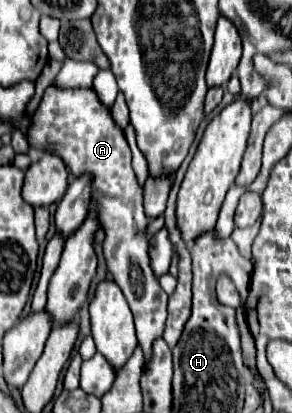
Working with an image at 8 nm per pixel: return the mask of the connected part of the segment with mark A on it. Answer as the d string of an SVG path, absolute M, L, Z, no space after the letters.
M48 86L32 116L28 142L32 148L44 148L58 154L72 176L84 172L94 176L90 206L96 208L102 228L106 230L106 264L134 314L138 346L144 352L144 364L148 364L152 360L152 344L164 332L168 296L160 288L158 278L152 278L152 270L148 270L148 236L144 234L148 218L142 206L142 188L136 182L130 148L122 130L112 122L110 110L98 100L94 90L62 90Z

